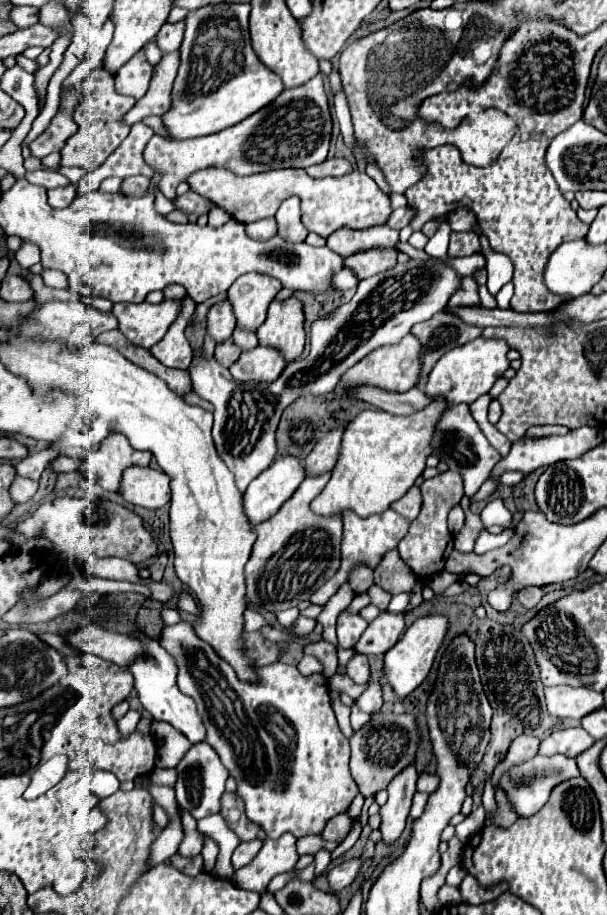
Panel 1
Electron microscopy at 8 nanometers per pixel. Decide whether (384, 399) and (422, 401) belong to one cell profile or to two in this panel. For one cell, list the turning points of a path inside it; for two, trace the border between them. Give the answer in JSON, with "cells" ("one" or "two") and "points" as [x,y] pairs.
{"cells":"one","points":[[403,398]]}

